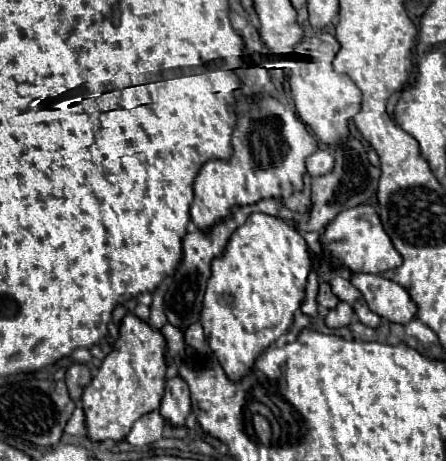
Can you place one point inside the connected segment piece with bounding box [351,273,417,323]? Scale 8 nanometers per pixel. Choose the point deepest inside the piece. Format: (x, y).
(387, 299)

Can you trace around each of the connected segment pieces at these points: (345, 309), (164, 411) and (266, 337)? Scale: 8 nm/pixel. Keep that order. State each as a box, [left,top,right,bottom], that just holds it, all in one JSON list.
[[325,301,353,329],[159,377,191,427],[201,213,311,383]]

